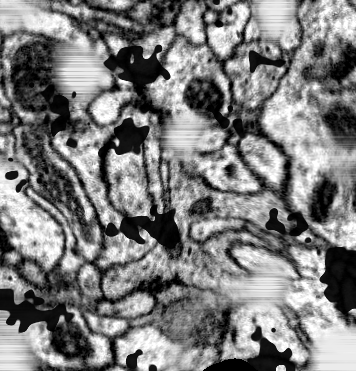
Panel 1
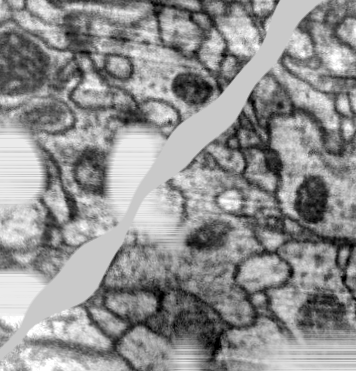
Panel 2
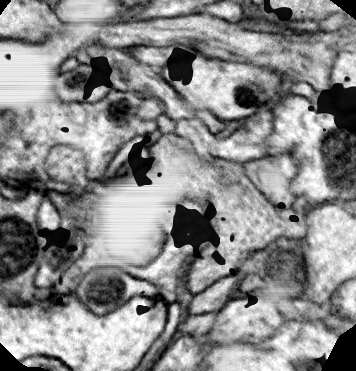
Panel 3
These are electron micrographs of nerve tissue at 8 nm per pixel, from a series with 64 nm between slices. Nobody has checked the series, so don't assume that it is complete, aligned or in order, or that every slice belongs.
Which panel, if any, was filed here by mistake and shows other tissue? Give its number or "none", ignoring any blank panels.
none

